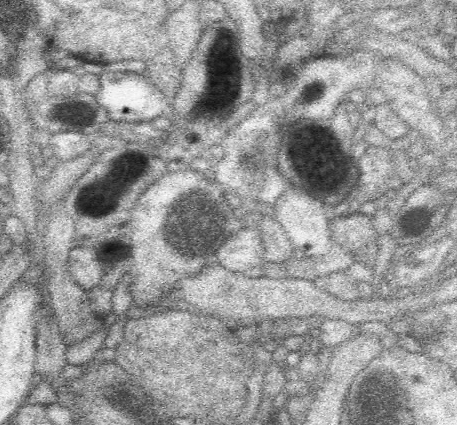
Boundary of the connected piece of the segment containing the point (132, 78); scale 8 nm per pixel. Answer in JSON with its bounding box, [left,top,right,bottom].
[96,73,172,123]

